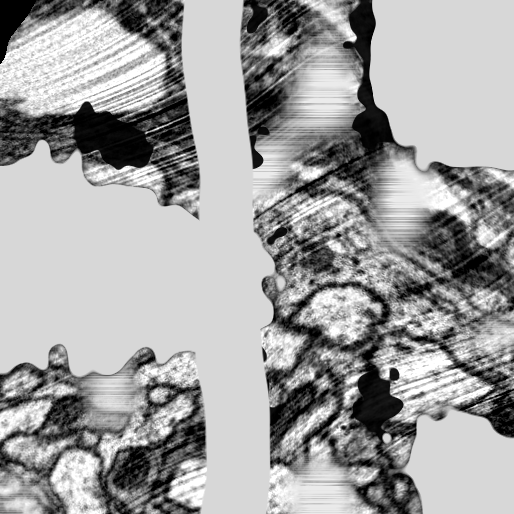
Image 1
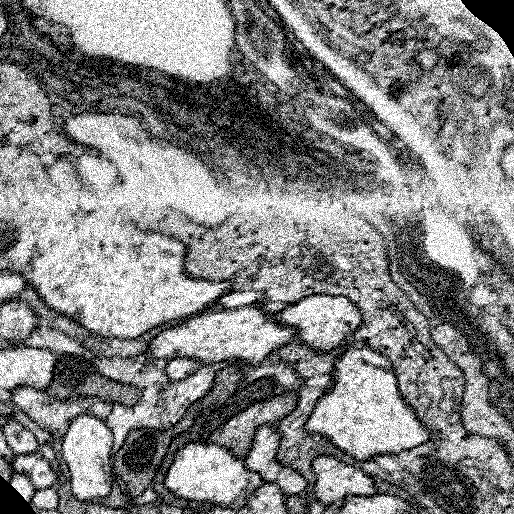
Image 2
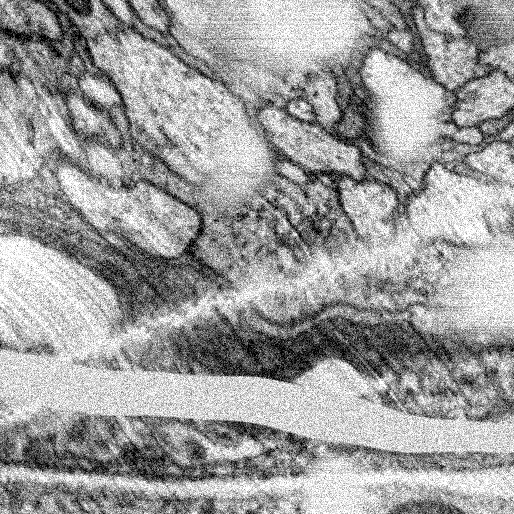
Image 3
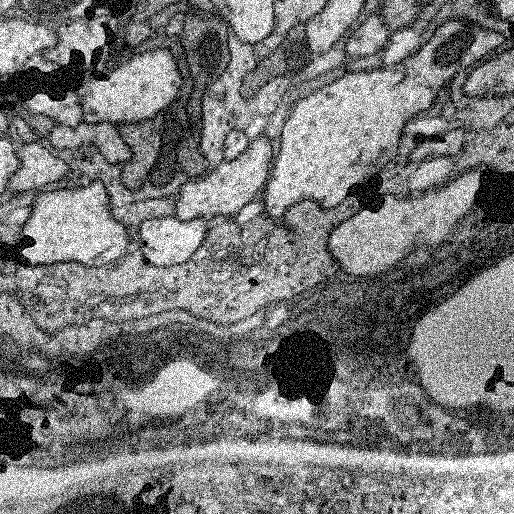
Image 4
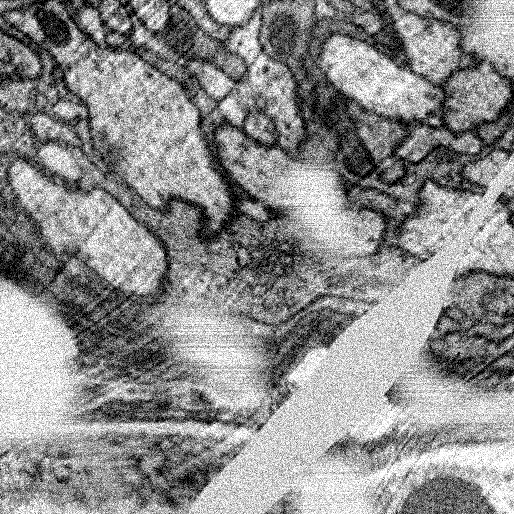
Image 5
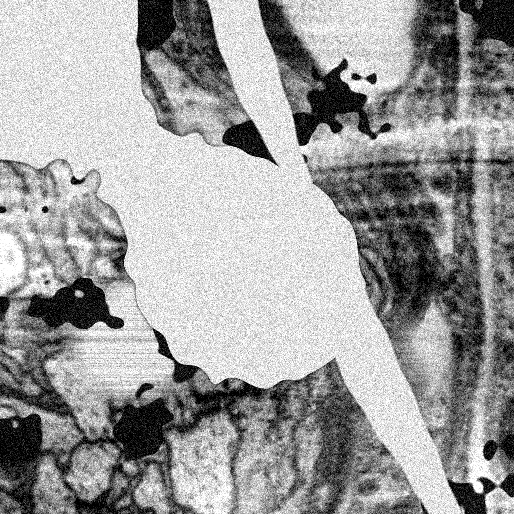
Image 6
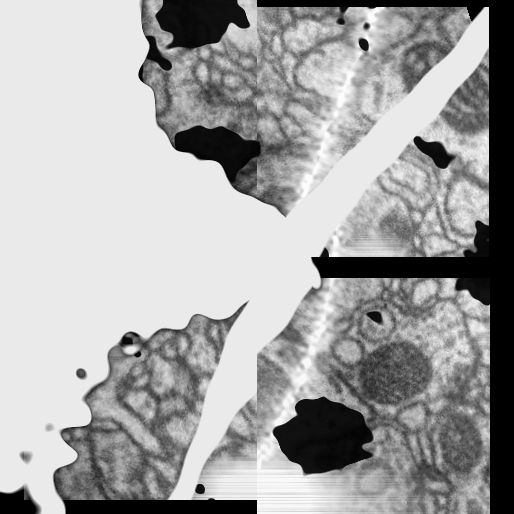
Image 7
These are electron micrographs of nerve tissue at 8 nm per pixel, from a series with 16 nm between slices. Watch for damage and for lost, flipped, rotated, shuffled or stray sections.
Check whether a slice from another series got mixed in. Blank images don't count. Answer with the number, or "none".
7

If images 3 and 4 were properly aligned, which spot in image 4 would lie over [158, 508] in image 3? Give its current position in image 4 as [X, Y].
[357, 480]

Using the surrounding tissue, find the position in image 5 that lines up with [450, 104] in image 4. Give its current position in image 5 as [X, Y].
[50, 85]

